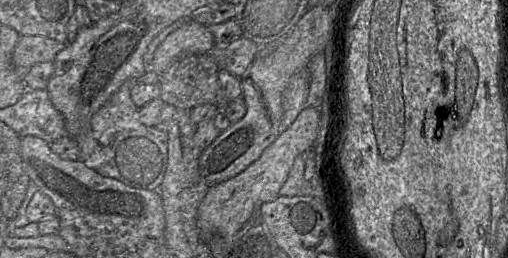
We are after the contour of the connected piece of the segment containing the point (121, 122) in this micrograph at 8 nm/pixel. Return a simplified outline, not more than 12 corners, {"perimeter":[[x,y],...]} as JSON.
{"perimeter":[[128,79],[77,137],[103,177],[158,191],[167,132],[145,126]]}

